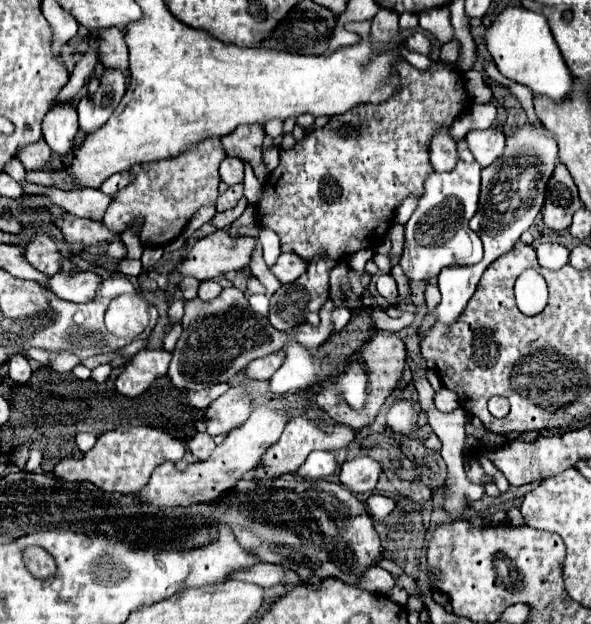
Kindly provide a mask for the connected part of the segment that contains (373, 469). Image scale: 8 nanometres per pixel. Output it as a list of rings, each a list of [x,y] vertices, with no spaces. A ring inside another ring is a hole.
[[[369,456],[353,458],[341,464],[341,486],[349,488],[355,494],[373,492],[379,474],[381,474],[381,466],[377,460]]]

